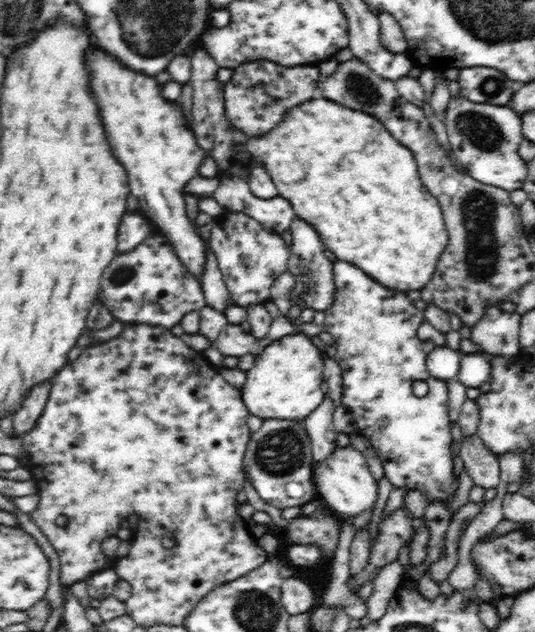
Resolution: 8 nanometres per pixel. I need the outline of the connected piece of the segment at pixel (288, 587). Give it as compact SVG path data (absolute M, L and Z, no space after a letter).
M293 577L281 584L281 604L291 616L310 613L320 604L320 595L315 595L315 587L307 579Z

